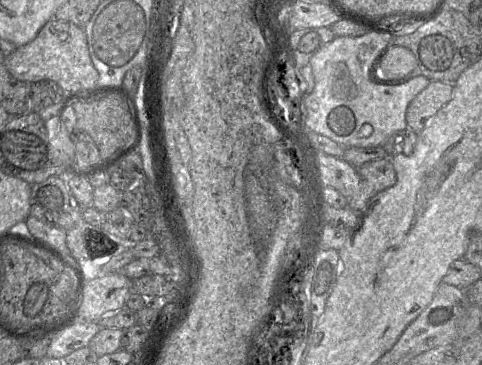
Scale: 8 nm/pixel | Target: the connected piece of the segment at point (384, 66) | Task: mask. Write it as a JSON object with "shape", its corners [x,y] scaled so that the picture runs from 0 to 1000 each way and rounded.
{"shape":[[[813,118],[786,156],[770,192],[770,216],[786,219],[832,216],[853,200],[865,181],[859,148],[842,129]]]}

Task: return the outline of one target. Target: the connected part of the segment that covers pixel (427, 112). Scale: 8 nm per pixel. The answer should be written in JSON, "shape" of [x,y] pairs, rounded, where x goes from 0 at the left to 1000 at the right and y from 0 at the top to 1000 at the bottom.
{"shape":[[[892,222],[846,288],[844,345],[869,364],[886,332],[940,266],[940,233],[917,222]]]}

